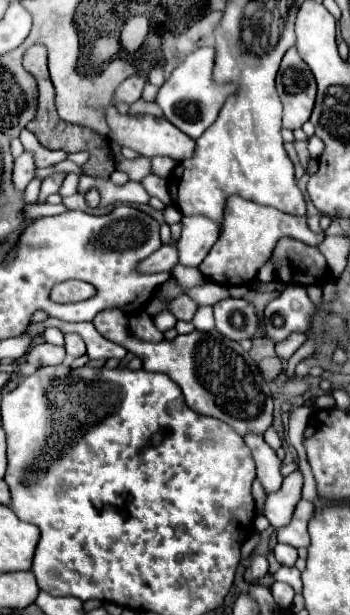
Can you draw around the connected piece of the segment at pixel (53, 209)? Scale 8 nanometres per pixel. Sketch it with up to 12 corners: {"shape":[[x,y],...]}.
{"shape":[[30,204],[26,208],[26,216],[54,216],[62,214],[68,208],[64,204]]}

